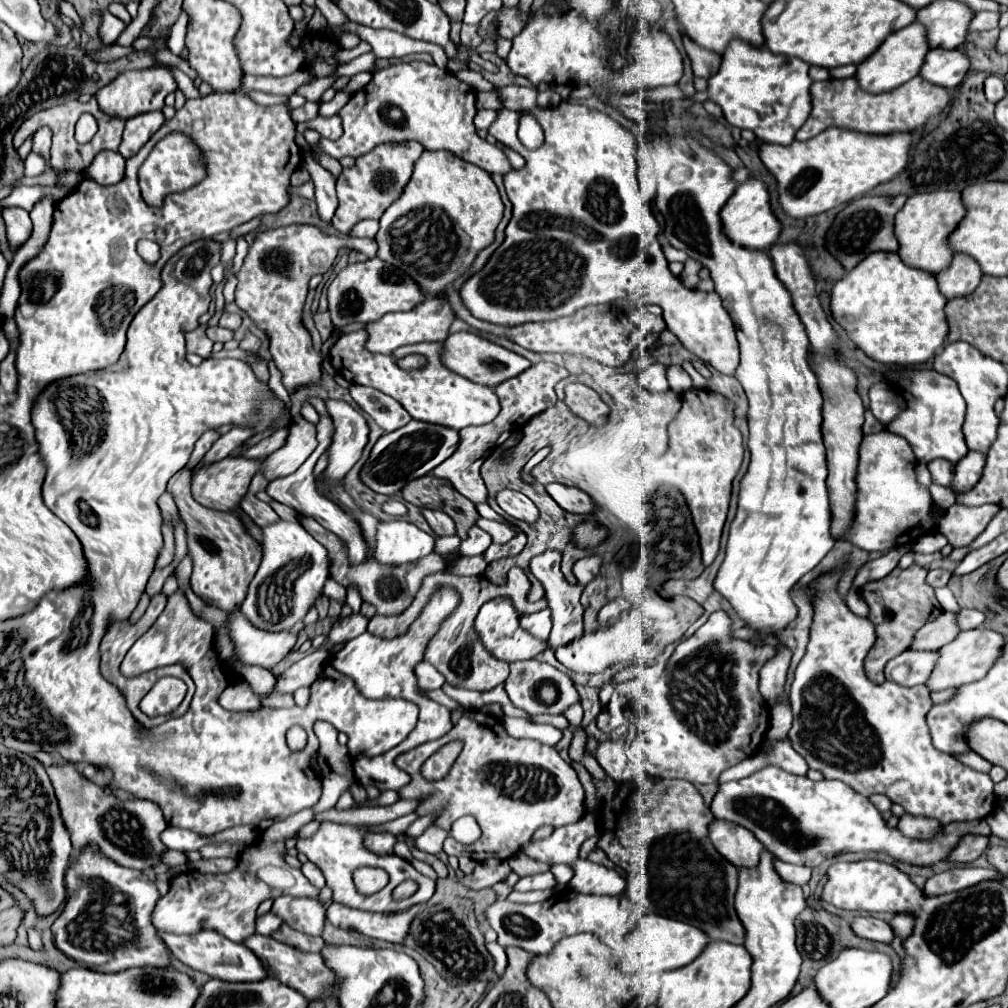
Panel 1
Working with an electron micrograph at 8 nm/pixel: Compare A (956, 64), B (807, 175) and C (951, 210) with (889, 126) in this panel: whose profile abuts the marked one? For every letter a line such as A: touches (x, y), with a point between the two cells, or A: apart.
A: touches (933, 83)
B: touches (856, 133)
C: apart

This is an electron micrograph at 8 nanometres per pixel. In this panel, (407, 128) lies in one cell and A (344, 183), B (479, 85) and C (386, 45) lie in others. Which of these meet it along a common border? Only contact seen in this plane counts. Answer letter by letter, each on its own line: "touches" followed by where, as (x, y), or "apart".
A: touches (393, 141)
B: touches (465, 82)
C: touches (439, 66)

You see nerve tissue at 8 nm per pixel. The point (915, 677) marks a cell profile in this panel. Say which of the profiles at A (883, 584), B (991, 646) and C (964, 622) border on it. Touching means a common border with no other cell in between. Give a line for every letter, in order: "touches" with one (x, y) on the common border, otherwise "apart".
A: touches (889, 660)
B: touches (932, 668)
C: apart

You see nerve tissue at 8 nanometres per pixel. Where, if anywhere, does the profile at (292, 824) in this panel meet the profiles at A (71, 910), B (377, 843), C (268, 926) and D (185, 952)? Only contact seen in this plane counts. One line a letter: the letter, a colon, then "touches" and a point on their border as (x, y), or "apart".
A: touches (151, 916)
B: apart
C: touches (255, 924)
D: touches (203, 929)

